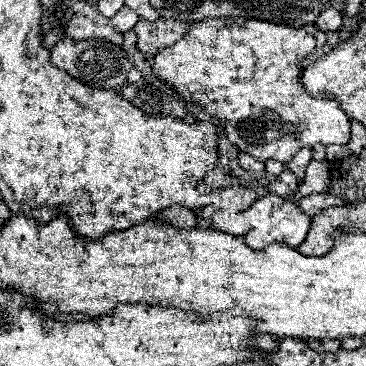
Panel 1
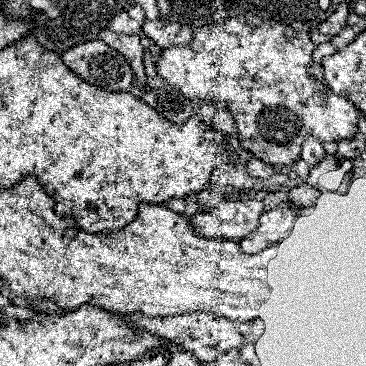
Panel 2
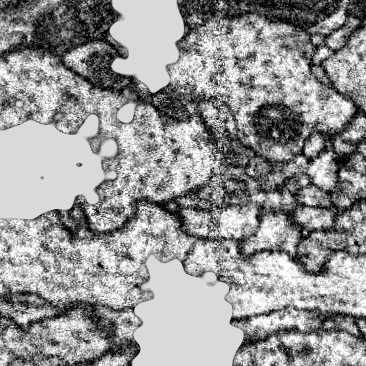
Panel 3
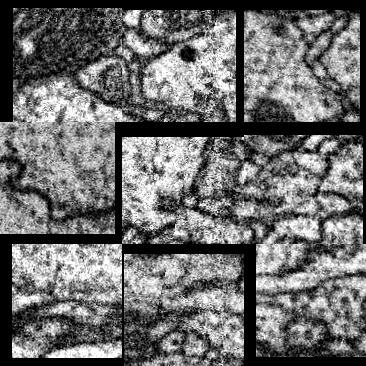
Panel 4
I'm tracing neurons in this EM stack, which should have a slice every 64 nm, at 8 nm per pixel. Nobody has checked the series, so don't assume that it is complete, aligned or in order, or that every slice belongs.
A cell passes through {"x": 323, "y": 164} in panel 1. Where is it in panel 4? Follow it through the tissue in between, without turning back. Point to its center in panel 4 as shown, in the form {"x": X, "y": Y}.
{"x": 312, "y": 161}

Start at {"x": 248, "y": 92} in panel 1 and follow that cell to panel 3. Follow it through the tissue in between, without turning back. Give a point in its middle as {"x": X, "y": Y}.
{"x": 261, "y": 67}

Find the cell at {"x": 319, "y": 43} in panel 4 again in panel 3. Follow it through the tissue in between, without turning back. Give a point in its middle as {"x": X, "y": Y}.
{"x": 336, "y": 41}

